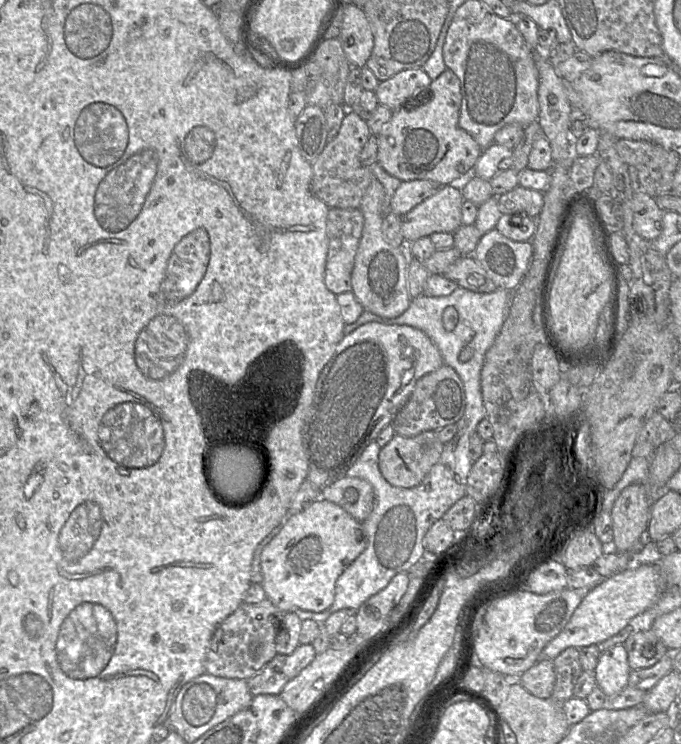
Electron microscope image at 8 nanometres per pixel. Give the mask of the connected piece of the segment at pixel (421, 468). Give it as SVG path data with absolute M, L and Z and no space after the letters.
M425 431L414 437L403 437L395 434L392 439L380 449L378 455L379 470L385 480L399 488L418 486L431 468L439 461L444 444L439 440L436 431Z

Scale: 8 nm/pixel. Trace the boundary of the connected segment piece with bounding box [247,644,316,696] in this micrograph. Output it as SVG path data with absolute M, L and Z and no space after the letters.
M300 644L290 655L278 654L256 675L247 680L253 696L280 695L283 687L315 658L312 644Z

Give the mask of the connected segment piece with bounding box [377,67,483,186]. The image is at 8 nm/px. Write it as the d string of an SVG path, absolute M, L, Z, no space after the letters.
M446 67L429 88L428 91L423 90L421 98L417 99L421 92L412 98L414 103L410 106L415 110L410 114L394 110L389 122L377 135L377 163L401 181L429 180L445 186L466 174L473 174L483 149L458 125L462 93L456 74Z

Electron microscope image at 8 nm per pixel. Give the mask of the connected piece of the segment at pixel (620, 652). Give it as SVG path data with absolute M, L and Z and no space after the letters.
M615 645L600 654L594 670L596 684L607 698L613 698L628 685L630 671L624 645Z

